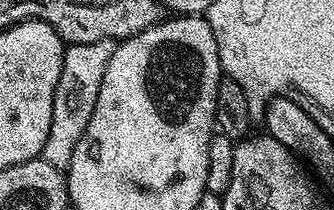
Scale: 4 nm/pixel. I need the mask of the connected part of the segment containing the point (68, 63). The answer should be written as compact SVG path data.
M107 39L65 46L62 73L54 89L54 113L50 113L50 133L46 137L42 156L50 165L54 165L54 169L67 172L74 157L74 149L78 149L78 141L82 141L86 125L90 125L90 116L94 114L94 105L98 101L98 89L102 89L102 77L106 77L106 65L110 65L110 57L114 57L116 45L117 40Z

